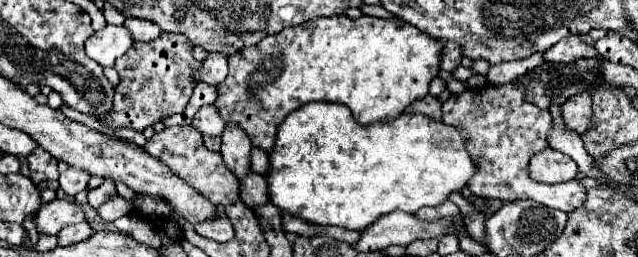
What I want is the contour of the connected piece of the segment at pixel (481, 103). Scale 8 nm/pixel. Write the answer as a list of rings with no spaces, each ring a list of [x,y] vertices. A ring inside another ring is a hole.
[[[522,78],[508,84],[488,84],[480,90],[464,90],[462,94],[452,94],[444,104],[442,122],[462,128],[468,138],[468,152],[478,162],[478,174],[474,174],[468,188],[480,198],[500,198],[502,202],[514,202],[522,198],[536,200],[548,208],[558,208],[570,212],[582,206],[586,198],[586,188],[572,180],[570,186],[548,186],[530,178],[528,164],[532,152],[548,146],[548,132],[552,130],[550,110],[542,110],[526,100],[528,86],[518,86]]]

